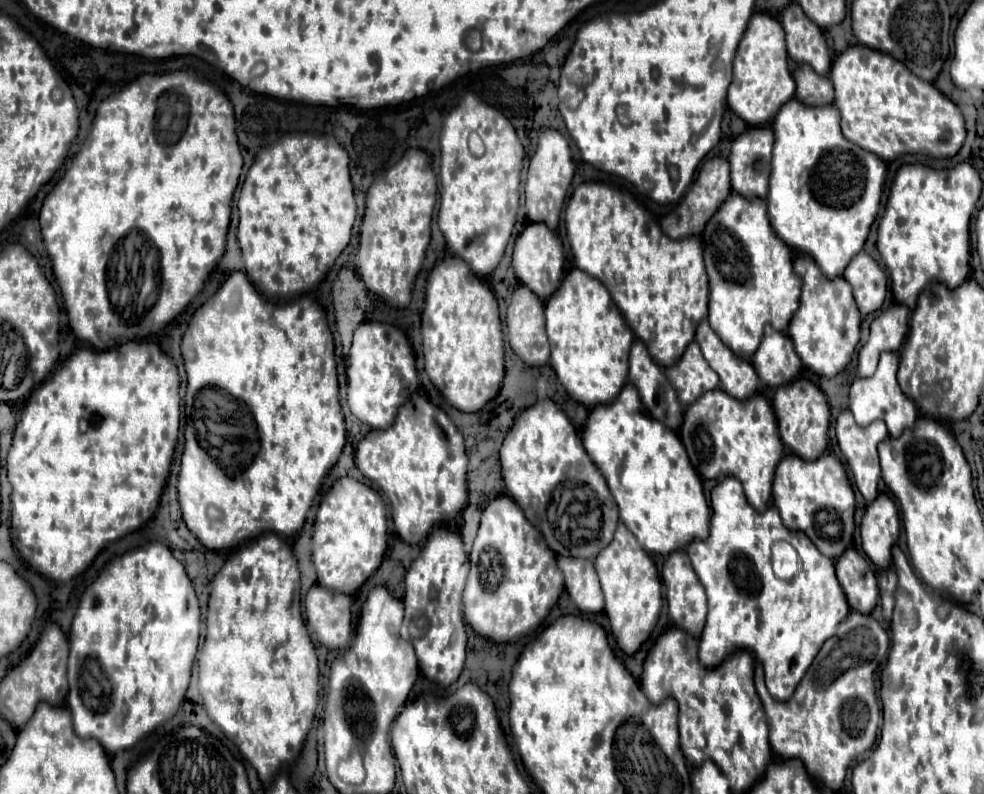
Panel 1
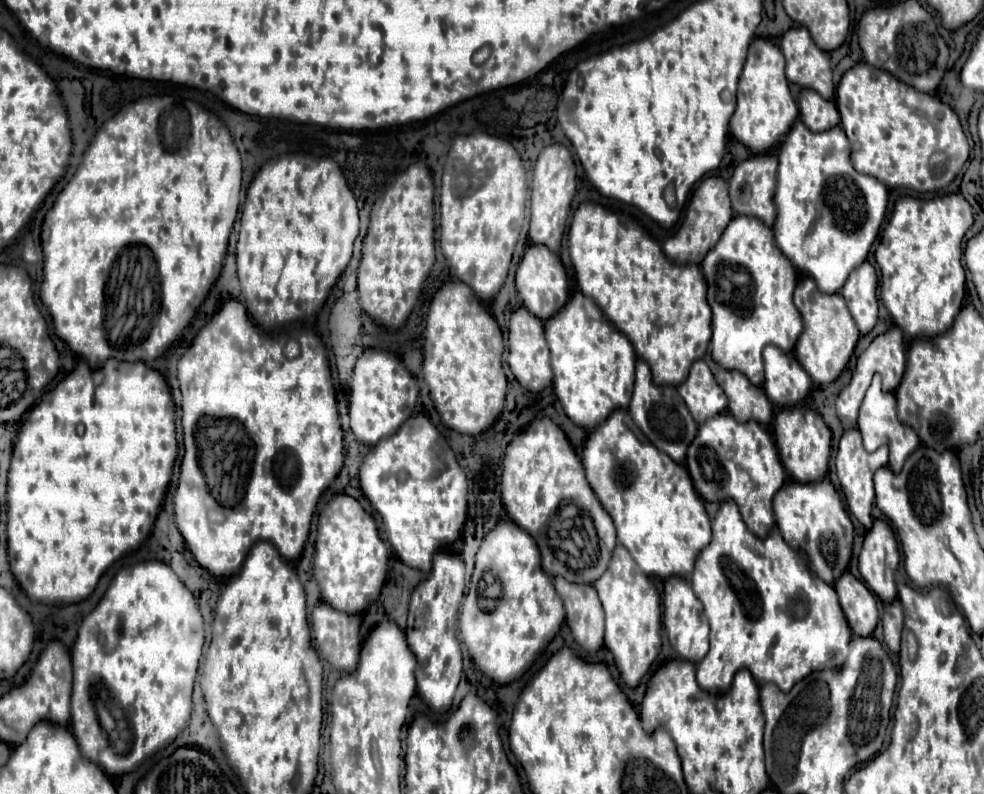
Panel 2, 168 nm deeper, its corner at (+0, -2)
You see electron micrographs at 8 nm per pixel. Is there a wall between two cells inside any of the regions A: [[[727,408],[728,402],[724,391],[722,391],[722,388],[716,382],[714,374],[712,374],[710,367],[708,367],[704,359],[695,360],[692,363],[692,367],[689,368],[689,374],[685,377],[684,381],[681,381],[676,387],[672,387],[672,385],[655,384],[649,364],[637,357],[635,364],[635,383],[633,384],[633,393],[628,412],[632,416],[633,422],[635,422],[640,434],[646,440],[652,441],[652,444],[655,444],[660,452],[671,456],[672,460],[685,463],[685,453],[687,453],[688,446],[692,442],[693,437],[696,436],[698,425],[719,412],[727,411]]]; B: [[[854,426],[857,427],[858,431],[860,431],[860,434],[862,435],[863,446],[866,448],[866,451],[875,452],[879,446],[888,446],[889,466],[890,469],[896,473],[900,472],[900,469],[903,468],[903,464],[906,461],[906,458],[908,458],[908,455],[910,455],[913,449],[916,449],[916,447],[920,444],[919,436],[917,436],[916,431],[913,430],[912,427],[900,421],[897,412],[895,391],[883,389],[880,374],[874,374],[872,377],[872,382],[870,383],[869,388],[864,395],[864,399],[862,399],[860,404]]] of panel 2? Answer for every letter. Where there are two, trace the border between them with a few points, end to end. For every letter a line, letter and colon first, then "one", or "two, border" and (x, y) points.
A: two, border (675, 387), (687, 410), (698, 424)
B: one

